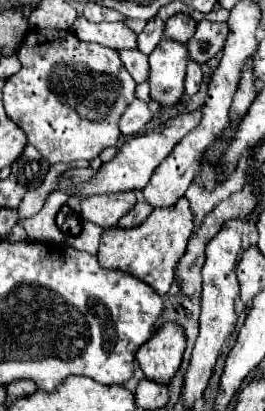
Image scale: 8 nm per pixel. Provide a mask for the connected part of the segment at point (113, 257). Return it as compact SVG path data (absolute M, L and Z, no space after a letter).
M183 196L177 200L175 206L165 208L165 210L153 210L151 216L137 228L121 230L121 228L111 228L105 230L101 236L101 246L99 246L99 264L103 268L117 268L123 272L129 272L137 276L139 280L147 282L153 286L161 296L165 296L175 280L175 266L181 260L181 256L187 250L187 242L195 230L195 216L189 206L189 200Z

